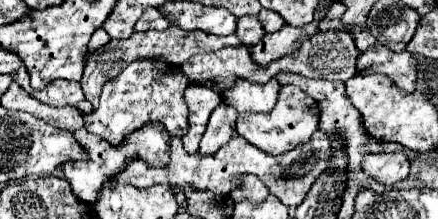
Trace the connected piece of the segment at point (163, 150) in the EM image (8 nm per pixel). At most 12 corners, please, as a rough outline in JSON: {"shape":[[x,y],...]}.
{"shape":[[158,122],[116,146],[86,132],[86,162],[66,162],[64,176],[82,202],[96,202],[106,180],[134,160],[162,168],[170,134]]}

